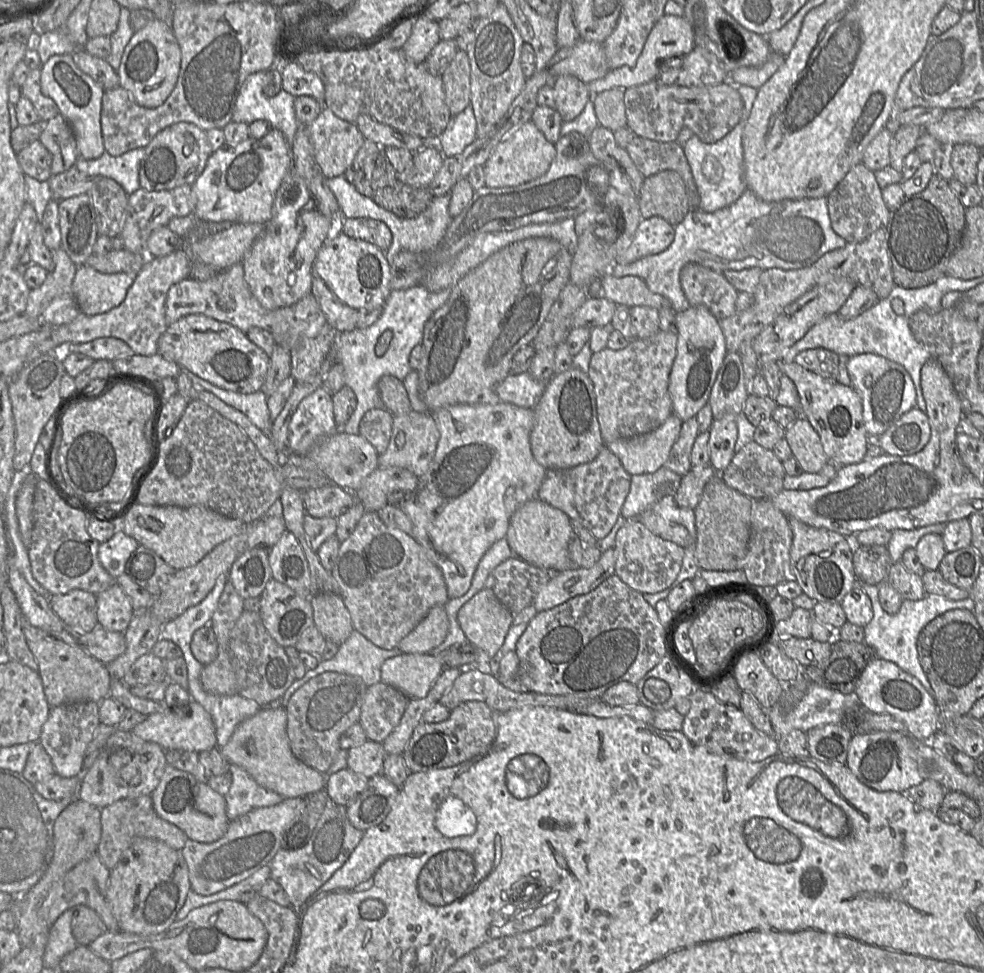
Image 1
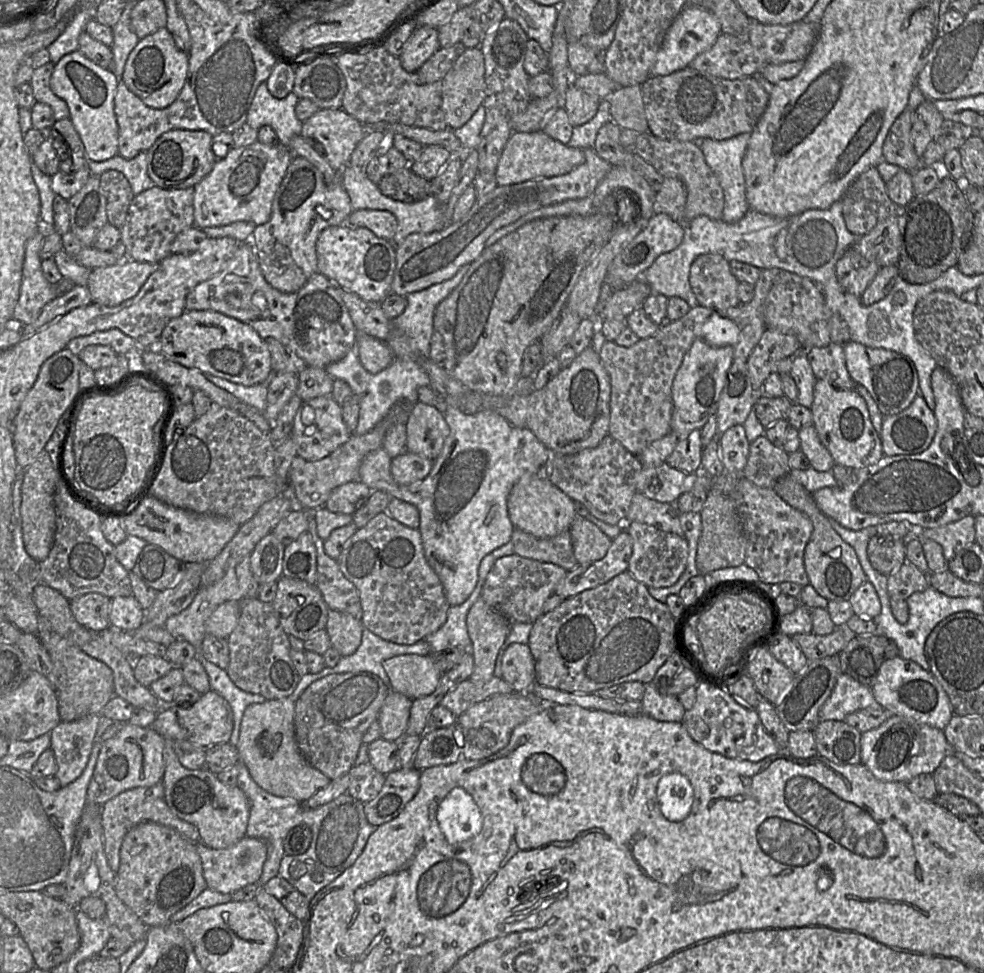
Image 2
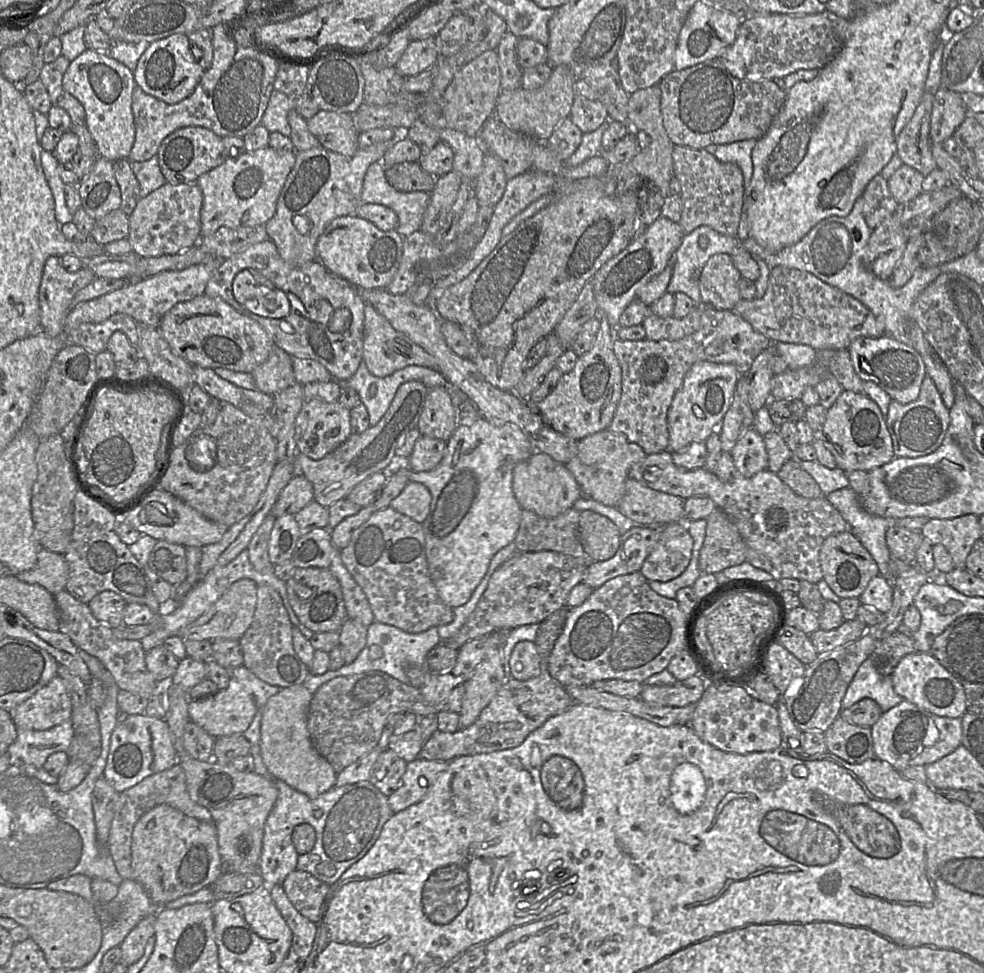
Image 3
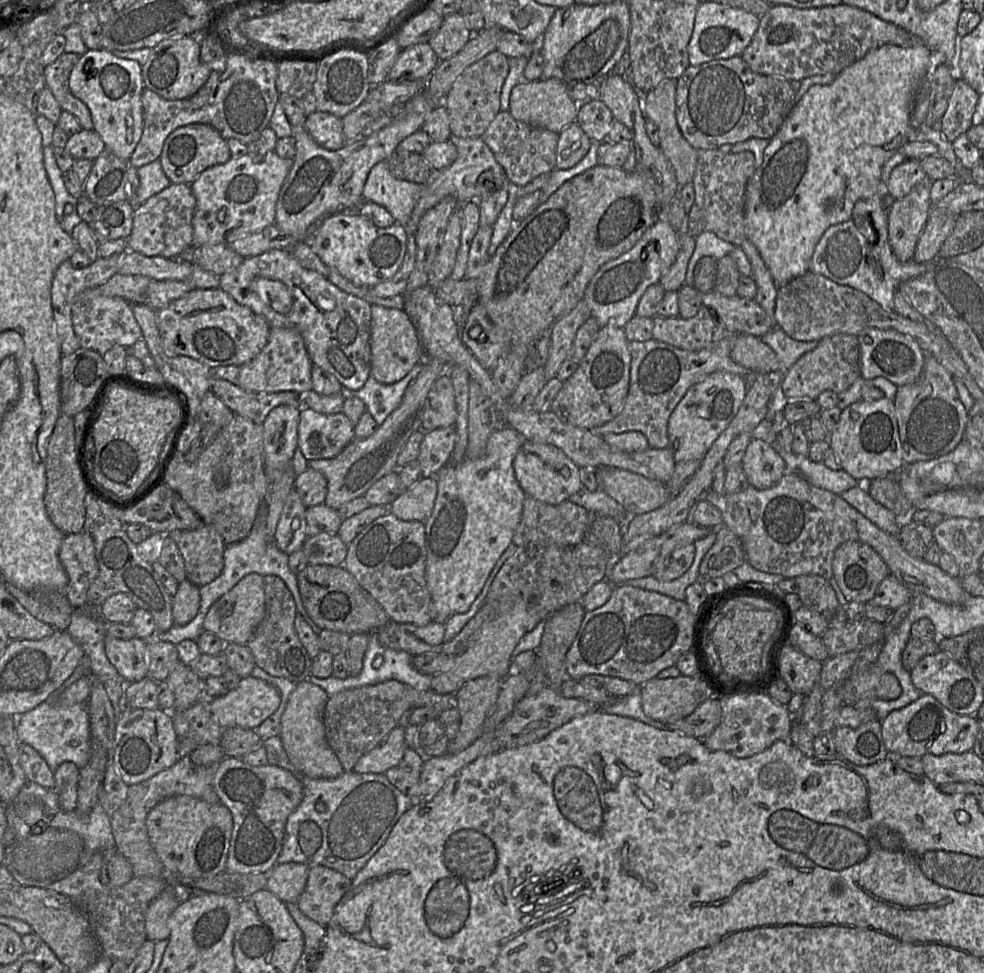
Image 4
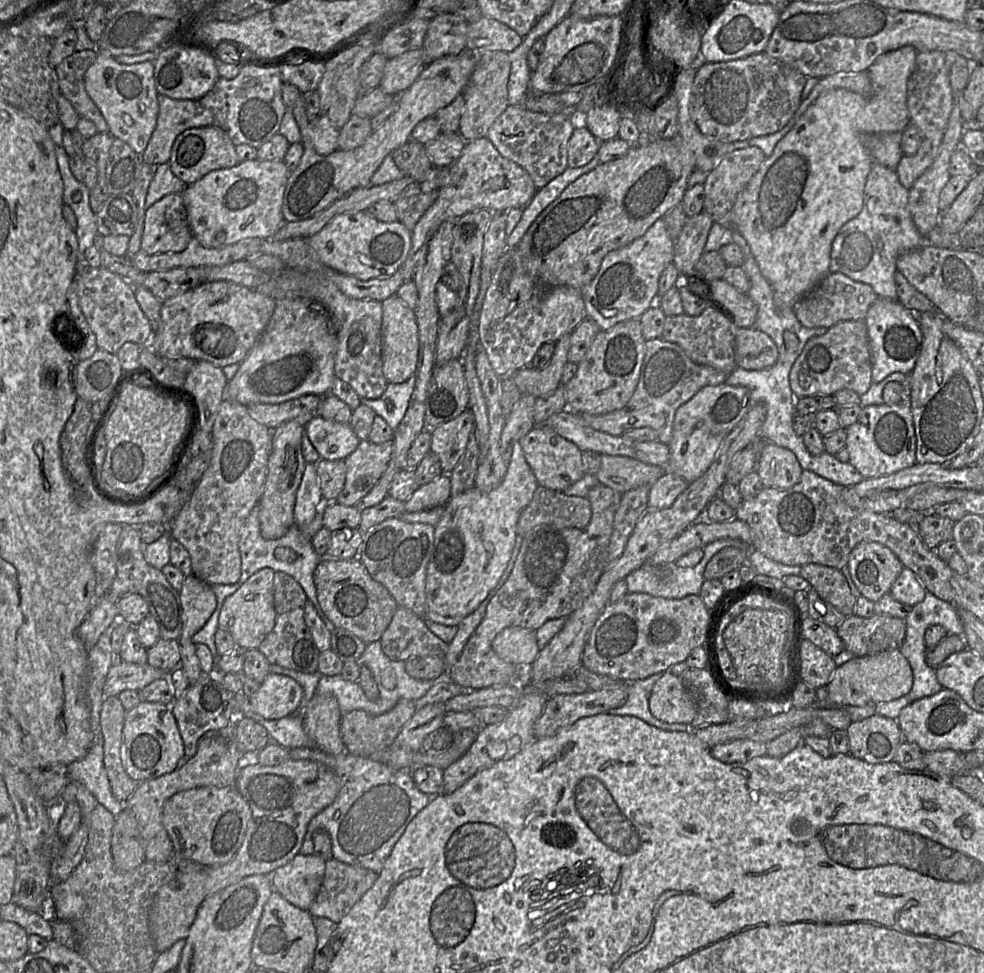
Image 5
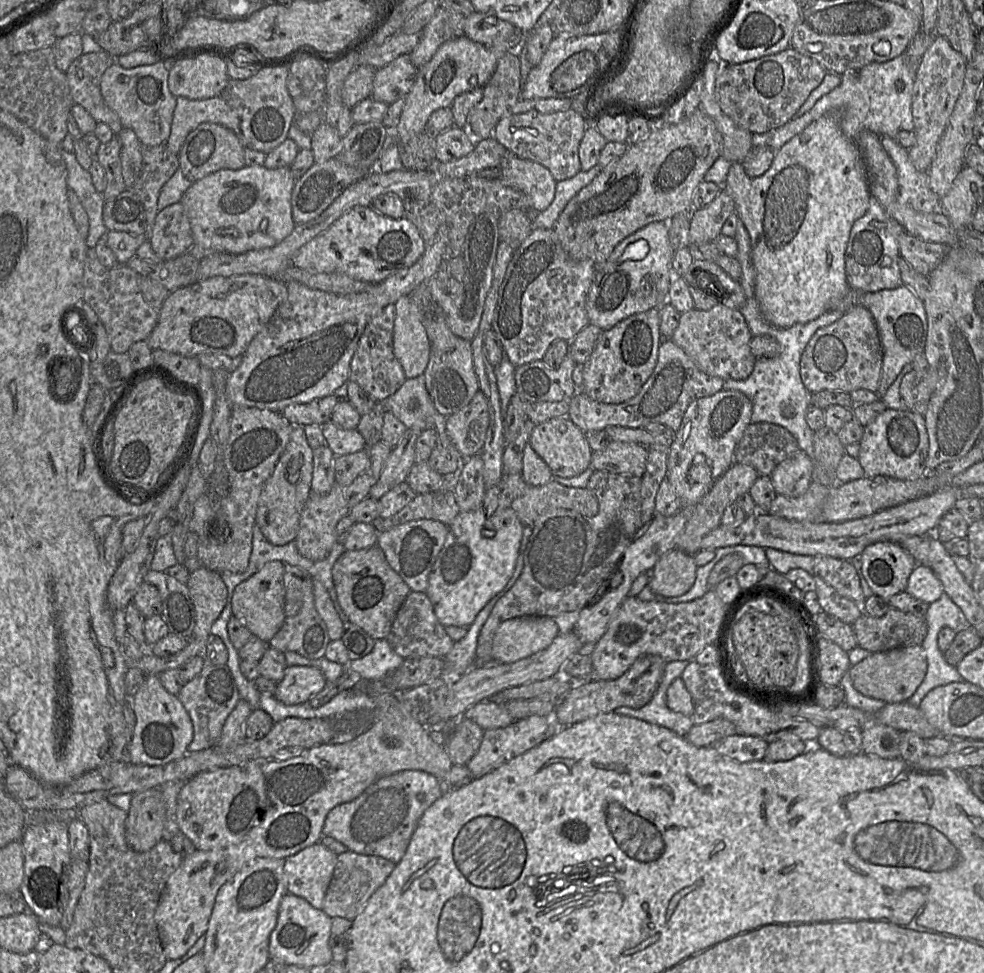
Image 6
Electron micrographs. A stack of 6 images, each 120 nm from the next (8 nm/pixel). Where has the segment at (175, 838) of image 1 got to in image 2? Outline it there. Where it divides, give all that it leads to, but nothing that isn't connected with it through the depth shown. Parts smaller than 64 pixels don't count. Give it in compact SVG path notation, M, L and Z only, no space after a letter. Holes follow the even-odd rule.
M162 780L153 786L135 787L125 790L101 806L103 844L105 855L111 870L116 873L120 866L120 849L125 835L136 825L143 822L155 822L170 827L192 842L199 842L198 829L191 823L177 817L165 801Z

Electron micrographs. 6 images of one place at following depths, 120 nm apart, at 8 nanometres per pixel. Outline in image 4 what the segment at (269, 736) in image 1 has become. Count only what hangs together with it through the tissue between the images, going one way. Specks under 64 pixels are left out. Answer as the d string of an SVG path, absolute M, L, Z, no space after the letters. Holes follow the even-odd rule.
M306 681L300 682L290 695L281 716L279 738L289 760L299 771L297 775L333 779L344 772L341 762L326 739L323 715L328 699L327 693L319 686Z

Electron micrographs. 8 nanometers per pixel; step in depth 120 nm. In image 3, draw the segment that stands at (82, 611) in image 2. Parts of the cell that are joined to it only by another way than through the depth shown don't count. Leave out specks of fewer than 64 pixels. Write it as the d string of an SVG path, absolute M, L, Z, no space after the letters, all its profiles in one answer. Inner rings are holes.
M106 590L93 597L88 603L93 615L111 628L123 624L123 614L127 602L119 594Z

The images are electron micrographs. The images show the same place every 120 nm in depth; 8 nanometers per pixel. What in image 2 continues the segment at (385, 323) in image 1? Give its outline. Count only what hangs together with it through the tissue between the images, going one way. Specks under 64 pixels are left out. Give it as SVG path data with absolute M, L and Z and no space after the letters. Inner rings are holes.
M469 265L463 266L452 278L424 290L406 295L407 306L403 313L393 319L393 334L386 343L393 353L393 361L382 371L372 374L361 364L357 344L341 360L325 367L326 373L334 380L347 383L359 397L359 419L352 435L364 435L373 429L400 400L418 402L418 389L430 386L429 376L420 367L419 357L426 357L430 351L430 340L434 335L433 316L436 307L460 284Z

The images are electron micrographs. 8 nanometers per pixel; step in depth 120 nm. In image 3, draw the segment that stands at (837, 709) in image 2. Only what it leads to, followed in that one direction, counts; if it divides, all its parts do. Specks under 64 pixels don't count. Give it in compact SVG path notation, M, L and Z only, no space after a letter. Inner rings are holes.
M866 659L854 675L843 697L842 709L866 698L874 700L883 713L904 701L895 693L891 677L881 675L872 659Z

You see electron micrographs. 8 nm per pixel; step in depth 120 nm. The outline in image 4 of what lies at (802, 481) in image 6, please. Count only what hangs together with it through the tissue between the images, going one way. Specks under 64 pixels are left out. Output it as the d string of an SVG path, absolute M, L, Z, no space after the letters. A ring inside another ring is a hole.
M758 438L750 440L740 467L749 484L759 490L776 486L788 472L778 451Z

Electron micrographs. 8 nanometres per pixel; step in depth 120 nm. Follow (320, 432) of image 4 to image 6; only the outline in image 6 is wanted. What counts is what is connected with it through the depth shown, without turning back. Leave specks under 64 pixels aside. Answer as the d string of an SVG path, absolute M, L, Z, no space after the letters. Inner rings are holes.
M328 421L321 425L326 445L335 456L352 454L367 447L365 439L357 429L344 429Z

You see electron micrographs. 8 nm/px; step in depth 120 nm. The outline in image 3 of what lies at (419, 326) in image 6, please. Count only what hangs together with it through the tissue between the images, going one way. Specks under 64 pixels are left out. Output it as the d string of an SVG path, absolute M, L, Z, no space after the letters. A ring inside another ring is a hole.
M366 304L364 310L363 361L370 373L379 378L411 365L438 371L437 362L431 354L414 343L407 335L395 330L390 322L369 304Z

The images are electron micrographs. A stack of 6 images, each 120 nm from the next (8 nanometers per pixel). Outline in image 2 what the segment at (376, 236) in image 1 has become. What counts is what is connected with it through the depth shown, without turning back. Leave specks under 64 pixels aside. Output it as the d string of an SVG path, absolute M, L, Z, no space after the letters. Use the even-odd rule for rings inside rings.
M361 209L353 211L347 220L352 227L365 227L377 237L392 240L396 234L397 219L389 211Z

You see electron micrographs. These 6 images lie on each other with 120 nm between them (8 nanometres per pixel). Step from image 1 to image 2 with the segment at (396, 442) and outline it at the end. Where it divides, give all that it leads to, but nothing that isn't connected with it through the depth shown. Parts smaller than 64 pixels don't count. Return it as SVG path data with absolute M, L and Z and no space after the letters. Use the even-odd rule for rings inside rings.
M417 402L405 426L406 451L435 460L449 434L444 414L432 405Z

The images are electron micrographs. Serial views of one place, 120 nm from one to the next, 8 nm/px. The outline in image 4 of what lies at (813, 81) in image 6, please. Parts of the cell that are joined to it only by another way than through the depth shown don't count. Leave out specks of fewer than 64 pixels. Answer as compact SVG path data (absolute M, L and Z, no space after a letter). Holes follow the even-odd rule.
M740 55L728 59L712 60L697 66L689 66L677 79L676 86L676 120L683 137L697 150L718 149L724 144L734 145L750 138L771 139L779 130L795 105L795 91L789 80L781 76L763 75L753 72Z

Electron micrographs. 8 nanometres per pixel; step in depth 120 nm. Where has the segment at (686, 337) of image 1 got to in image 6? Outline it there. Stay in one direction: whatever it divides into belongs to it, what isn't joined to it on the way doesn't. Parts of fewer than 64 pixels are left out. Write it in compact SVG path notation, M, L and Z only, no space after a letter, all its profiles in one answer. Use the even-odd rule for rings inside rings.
M721 390L693 401L685 411L667 457L667 476L680 507L694 508L735 462L735 451L751 424L752 403L741 392Z

